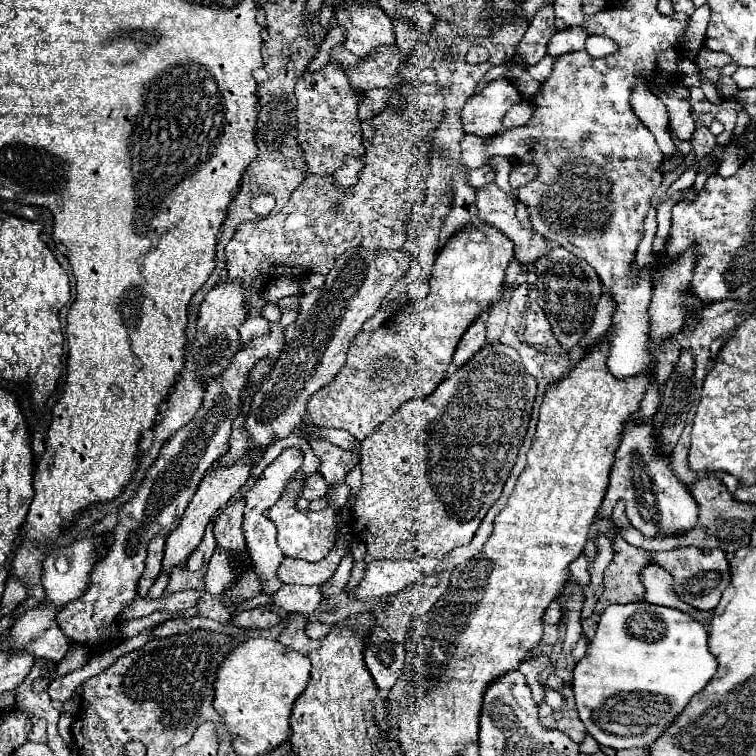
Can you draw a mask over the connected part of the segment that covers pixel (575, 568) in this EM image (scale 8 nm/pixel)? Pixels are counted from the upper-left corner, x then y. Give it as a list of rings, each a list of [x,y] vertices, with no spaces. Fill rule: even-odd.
[[[579,556],[579,558],[569,566],[568,582],[574,582],[575,586],[579,586],[581,590],[585,590],[589,581],[590,575],[587,574],[587,560]]]

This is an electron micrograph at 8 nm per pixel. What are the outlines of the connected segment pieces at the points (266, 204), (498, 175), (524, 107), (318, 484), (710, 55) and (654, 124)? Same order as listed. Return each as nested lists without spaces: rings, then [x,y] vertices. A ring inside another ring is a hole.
[[[261,196],[261,198],[252,200],[251,208],[259,216],[267,216],[267,214],[271,214],[273,206],[275,206],[275,200],[272,196]]]
[[[487,160],[487,166],[491,166],[493,172],[495,172],[495,184],[497,184],[501,190],[505,190],[505,192],[511,194],[511,192],[513,192],[511,186],[509,186],[511,162],[491,162],[491,160]]]
[[[519,104],[519,106],[513,106],[507,114],[505,114],[505,120],[503,120],[503,128],[513,128],[513,126],[521,126],[523,122],[527,122],[527,118],[531,116],[531,108],[529,104]]]
[[[315,472],[315,474],[309,474],[305,477],[302,497],[307,500],[319,500],[327,494],[327,490],[329,490],[329,486],[325,484],[323,476],[319,472]]]
[[[703,48],[703,54],[697,56],[699,70],[707,70],[713,66],[727,66],[729,62],[731,62],[731,58],[725,52],[713,52],[709,48]]]
[[[641,82],[635,88],[635,92],[631,94],[631,106],[633,106],[635,114],[645,122],[645,126],[657,138],[657,144],[659,144],[661,152],[671,156],[675,152],[675,144],[673,144],[673,140],[667,132],[669,118],[667,118],[667,108],[661,102],[661,98],[657,94],[649,92],[649,86],[645,82]]]

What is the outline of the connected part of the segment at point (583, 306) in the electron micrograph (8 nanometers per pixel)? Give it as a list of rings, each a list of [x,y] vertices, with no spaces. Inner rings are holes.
[[[555,246],[551,254],[539,258],[539,262],[535,262],[535,272],[541,274],[539,306],[543,308],[557,342],[563,346],[563,350],[569,352],[573,346],[579,346],[579,342],[591,328],[595,306],[603,291],[601,278],[591,266],[587,266],[587,262],[579,260],[575,254],[567,252],[561,246]]]

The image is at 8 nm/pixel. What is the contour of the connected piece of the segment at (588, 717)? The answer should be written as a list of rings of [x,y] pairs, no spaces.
[[[649,602],[611,604],[599,618],[595,638],[589,642],[585,656],[573,670],[575,706],[587,732],[607,748],[649,748],[659,734],[673,724],[689,700],[705,688],[717,672],[717,658],[709,650],[707,626],[693,620],[689,614],[655,606]]]

